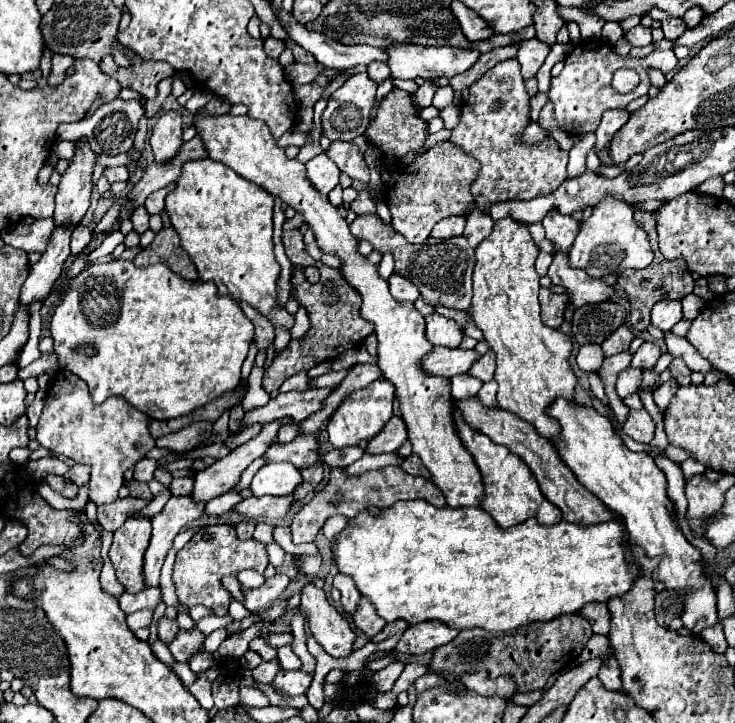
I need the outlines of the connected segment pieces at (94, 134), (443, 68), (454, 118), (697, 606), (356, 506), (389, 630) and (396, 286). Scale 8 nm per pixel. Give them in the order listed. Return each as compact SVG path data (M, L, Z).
M115 99L111 103L103 103L93 115L77 121L77 123L63 123L57 129L57 139L65 139L65 141L77 141L79 137L87 137L89 145L93 147L93 151L97 155L119 155L125 153L127 149L133 147L133 139L137 133L137 123L143 115L141 105L131 99L131 101L123 101L123 99Z
M393 45L387 47L389 51L389 69L391 69L391 77L395 79L439 79L439 77L447 77L451 79L457 73L463 73L467 69L471 69L475 65L475 61L479 59L479 51L477 49L461 49L461 47L421 47L421 45Z
M451 104L445 109L441 110L440 117L444 122L444 127L446 129L454 129L460 121L461 109L455 104Z
M559 397L549 405L547 413L555 417L561 427L559 437L553 441L561 461L575 473L577 481L587 491L591 491L611 513L623 519L633 543L641 545L647 555L661 557L657 567L659 581L671 591L685 591L685 609L681 613L685 627L697 635L701 629L715 625L719 621L715 591L703 573L699 549L683 537L675 523L673 503L665 493L667 481L655 461L647 453L629 451L623 439L615 433L611 421L593 407Z
M389 465L389 467L377 469L377 471L367 471L365 475L359 475L359 477L349 477L339 467L331 469L329 483L309 503L305 503L295 513L293 523L291 523L291 539L293 539L293 543L311 543L315 539L317 531L323 527L323 523L333 515L345 515L347 519L351 519L357 513L365 511L367 505L387 509L393 503L403 501L403 499L425 499L427 503L431 503L435 507L447 505L445 497L441 495L441 491L431 481L427 481L425 477L413 477L397 465Z
M399 619L399 621L393 621L393 623L387 623L387 625L381 629L381 633L377 633L377 635L375 635L371 641L383 641L383 639L387 639L389 635L403 633L407 627L409 627L409 625L407 625L403 619Z
M393 273L389 277L389 285L391 285L393 297L399 299L399 301L411 301L411 303L415 303L415 299L419 297L417 287L413 287L413 283L407 277L399 275L399 273Z

